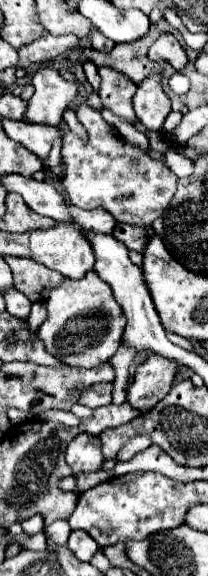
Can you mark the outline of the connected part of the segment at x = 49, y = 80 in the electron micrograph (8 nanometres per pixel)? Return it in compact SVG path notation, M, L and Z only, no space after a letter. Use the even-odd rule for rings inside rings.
M41 68L33 76L35 94L27 102L25 120L33 124L57 126L63 110L77 96L77 84L63 80L61 74L53 68Z

